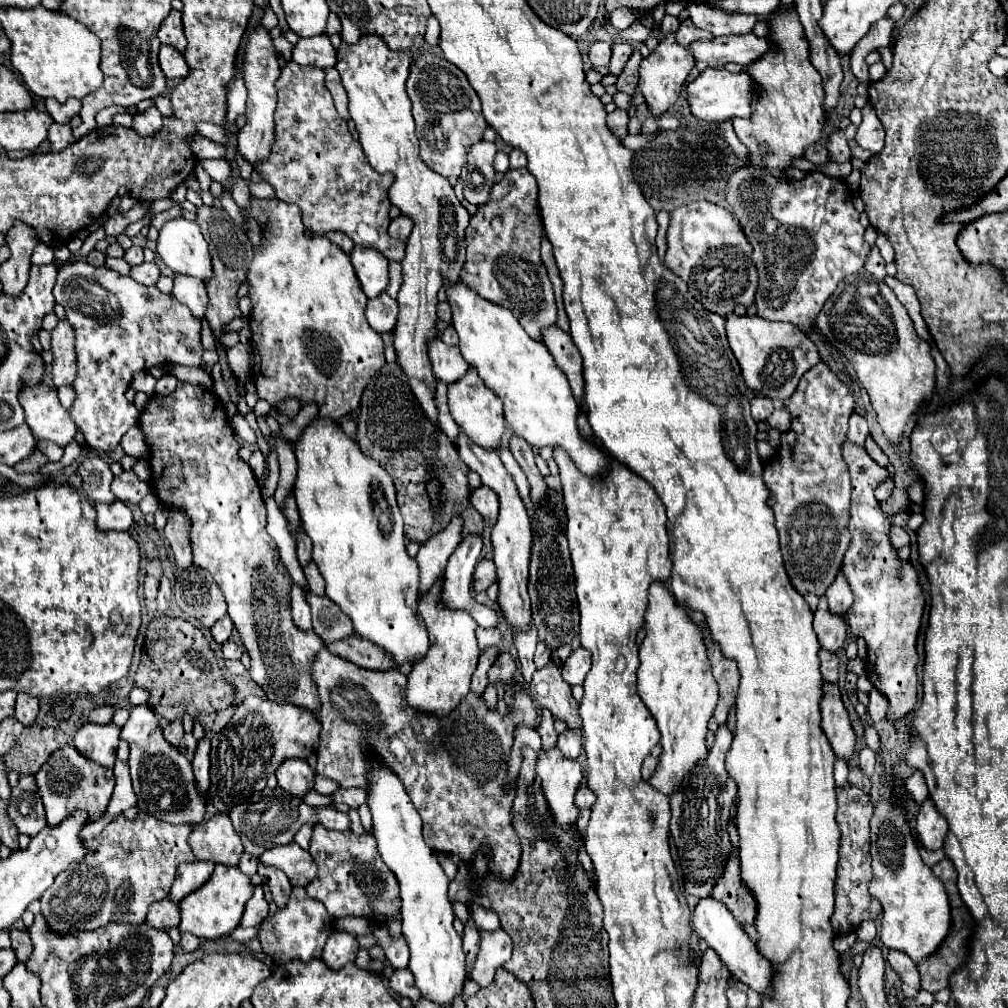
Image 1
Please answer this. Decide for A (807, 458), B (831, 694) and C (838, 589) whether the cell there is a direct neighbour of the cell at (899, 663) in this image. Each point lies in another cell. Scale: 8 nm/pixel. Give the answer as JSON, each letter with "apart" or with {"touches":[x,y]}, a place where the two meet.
{"A":{"touches":[850,503]},"B":"apart","C":{"touches":[850,590]}}

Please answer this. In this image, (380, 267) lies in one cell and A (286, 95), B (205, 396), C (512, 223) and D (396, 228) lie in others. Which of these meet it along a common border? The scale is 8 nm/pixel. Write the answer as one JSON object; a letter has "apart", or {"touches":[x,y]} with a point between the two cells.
{"A":{"touches":[376,250]},"B":"apart","C":"apart","D":"apart"}

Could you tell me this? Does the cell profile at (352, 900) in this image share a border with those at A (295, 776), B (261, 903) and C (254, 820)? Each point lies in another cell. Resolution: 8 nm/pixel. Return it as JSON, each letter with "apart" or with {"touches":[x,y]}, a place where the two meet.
{"A":"apart","B":"apart","C":{"touches":[331,829]}}

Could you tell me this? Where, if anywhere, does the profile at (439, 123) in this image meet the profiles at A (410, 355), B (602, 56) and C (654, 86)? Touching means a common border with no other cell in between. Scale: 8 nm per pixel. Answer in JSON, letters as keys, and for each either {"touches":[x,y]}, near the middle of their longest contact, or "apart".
{"A":{"touches":[414,125]},"B":"apart","C":"apart"}

